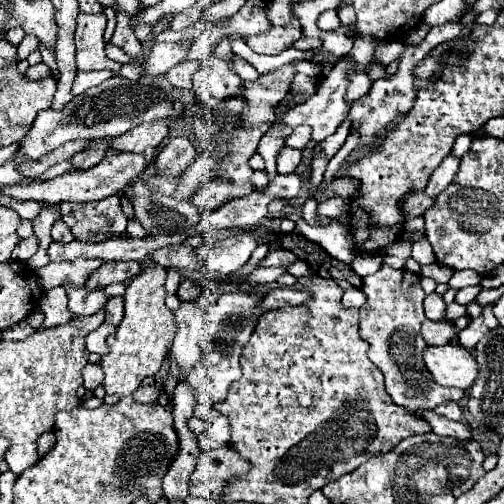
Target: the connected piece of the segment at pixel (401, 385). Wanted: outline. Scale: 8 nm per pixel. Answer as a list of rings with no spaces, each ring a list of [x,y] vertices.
[[[382,264],[376,274],[362,278],[360,290],[368,298],[360,308],[360,336],[370,342],[368,358],[382,370],[386,392],[392,396],[392,400],[398,406],[414,412],[420,408],[436,408],[448,400],[458,402],[462,396],[466,396],[466,390],[436,384],[422,362],[422,350],[426,348],[426,342],[420,336],[420,326],[426,320],[422,308],[426,294],[420,286],[420,276],[404,268],[396,270],[388,264]]]

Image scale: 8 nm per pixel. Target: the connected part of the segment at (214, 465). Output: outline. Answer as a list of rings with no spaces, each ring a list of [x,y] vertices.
[[[228,446],[202,452],[190,478],[190,494],[208,500],[220,500],[228,478],[232,478],[232,474],[244,474],[248,468],[250,464]]]

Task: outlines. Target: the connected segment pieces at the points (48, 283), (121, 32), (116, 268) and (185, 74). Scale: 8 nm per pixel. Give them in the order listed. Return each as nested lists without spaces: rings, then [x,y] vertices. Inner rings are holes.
[[[64,260],[64,262],[50,262],[38,270],[38,278],[44,290],[68,284],[68,286],[82,286],[86,278],[100,266],[100,260]]]
[[[116,12],[116,20],[118,20],[118,26],[116,26],[116,30],[114,30],[114,36],[112,36],[110,44],[114,44],[114,46],[118,46],[120,50],[124,50],[124,52],[130,56],[132,62],[142,60],[144,48],[142,48],[142,44],[136,40],[134,30],[128,26],[130,16],[124,14],[124,12]]]
[[[112,262],[112,264],[102,264],[85,283],[88,291],[100,290],[108,284],[116,282],[126,282],[134,278],[140,272],[140,262]]]
[[[182,62],[182,64],[176,64],[168,74],[166,74],[166,80],[176,86],[176,88],[182,88],[182,90],[190,90],[192,88],[192,74],[198,70],[198,62]]]

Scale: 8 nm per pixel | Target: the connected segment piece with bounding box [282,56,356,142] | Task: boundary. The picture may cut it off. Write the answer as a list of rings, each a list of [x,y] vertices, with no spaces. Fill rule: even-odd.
[[[348,56],[340,58],[334,68],[328,72],[328,76],[322,78],[316,94],[312,98],[308,98],[304,104],[298,104],[294,108],[290,108],[288,112],[282,114],[282,122],[290,128],[296,126],[310,126],[312,128],[312,140],[314,142],[322,142],[324,138],[328,138],[330,134],[336,132],[336,128],[344,122],[344,118],[348,116],[348,102],[346,102],[346,88],[348,88],[348,76],[354,72],[356,62]]]

